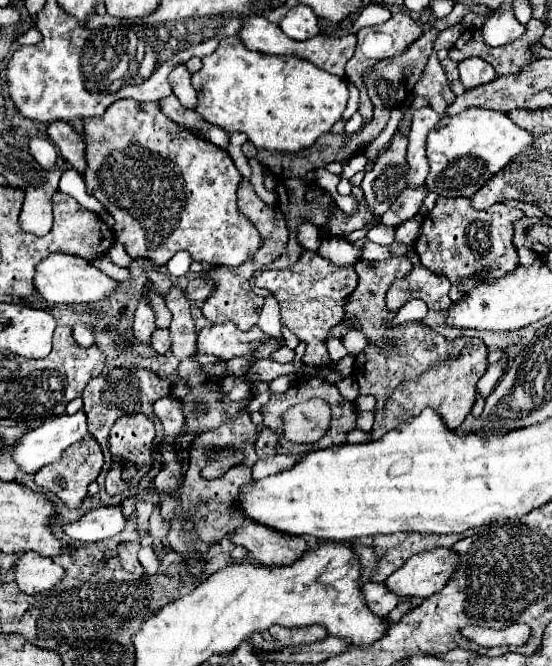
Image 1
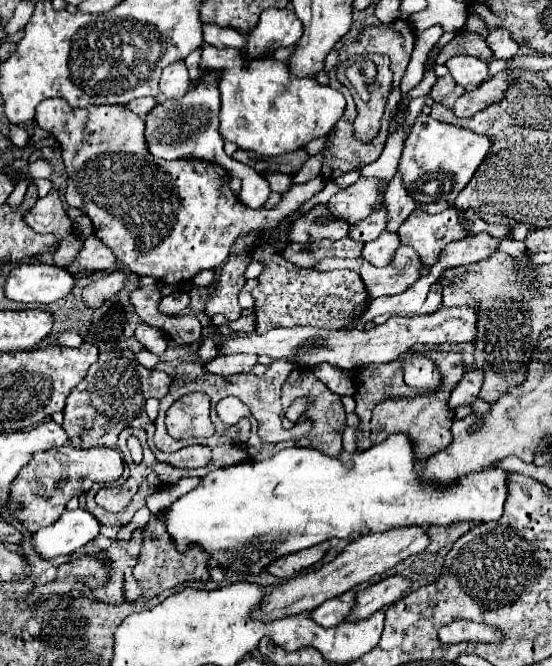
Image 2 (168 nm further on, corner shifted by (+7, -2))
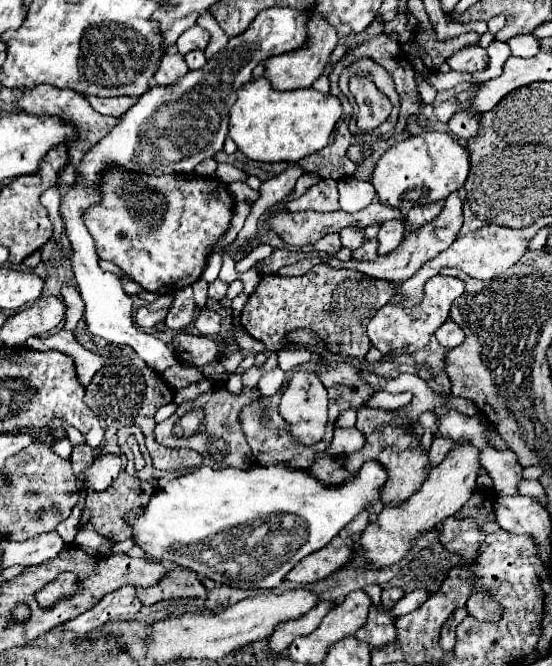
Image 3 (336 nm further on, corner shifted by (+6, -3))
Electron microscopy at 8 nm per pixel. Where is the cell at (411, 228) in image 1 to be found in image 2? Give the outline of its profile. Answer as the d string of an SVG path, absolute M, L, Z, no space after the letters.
M382 232L374 242L368 242L362 246L362 258L366 258L366 262L372 260L374 266L386 266L390 264L396 248L400 246L400 238L398 234L390 234L390 232Z

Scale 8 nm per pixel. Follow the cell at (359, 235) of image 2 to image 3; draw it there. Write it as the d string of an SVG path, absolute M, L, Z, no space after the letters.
M345 227L341 231L341 243L343 247L349 247L349 249L357 249L365 243L365 229L359 229L359 227Z

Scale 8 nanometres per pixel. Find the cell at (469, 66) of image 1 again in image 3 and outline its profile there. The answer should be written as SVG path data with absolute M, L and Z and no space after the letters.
M479 45L467 47L465 51L461 49L459 53L453 53L453 55L447 59L447 65L451 67L451 71L469 73L469 75L487 69L487 63L489 63L487 51L485 51L483 47L479 47Z

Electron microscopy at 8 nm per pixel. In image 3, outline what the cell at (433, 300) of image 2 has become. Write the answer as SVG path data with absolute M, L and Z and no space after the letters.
M443 275L431 277L431 281L425 283L425 297L423 297L419 307L415 307L411 311L403 311L403 307L397 301L389 301L385 307L381 307L375 313L375 317L369 321L369 327L367 327L371 343L385 357L403 355L403 353L415 353L415 351L423 349L429 343L431 335L447 321L453 301L457 297L461 297L463 291L465 291L465 283L461 279L443 277Z

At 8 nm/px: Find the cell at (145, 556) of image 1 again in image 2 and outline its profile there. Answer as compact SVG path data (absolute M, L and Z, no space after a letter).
M128 568L124 572L124 600L136 600L140 596L140 590L138 590L138 582L134 582L134 576L132 576L132 570Z

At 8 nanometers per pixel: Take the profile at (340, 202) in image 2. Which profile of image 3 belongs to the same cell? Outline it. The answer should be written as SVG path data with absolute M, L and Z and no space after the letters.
M319 181L313 185L303 197L291 201L287 205L289 211L339 211L339 194L337 192L337 183L335 181Z

